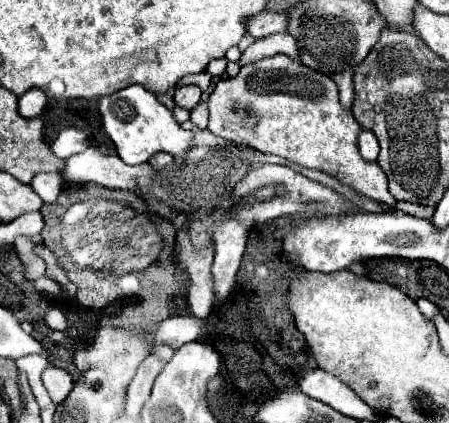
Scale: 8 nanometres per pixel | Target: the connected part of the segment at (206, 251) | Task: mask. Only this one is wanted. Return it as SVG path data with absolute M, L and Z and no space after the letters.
M183 228L177 234L177 248L179 260L185 264L191 280L191 288L187 294L189 308L197 318L207 318L215 302L215 284L211 276L211 264L215 256L213 242L209 242L203 250L195 250L191 242L191 232Z

